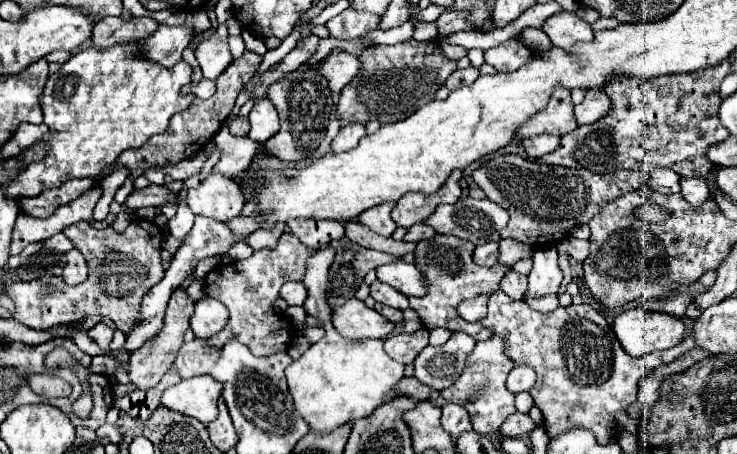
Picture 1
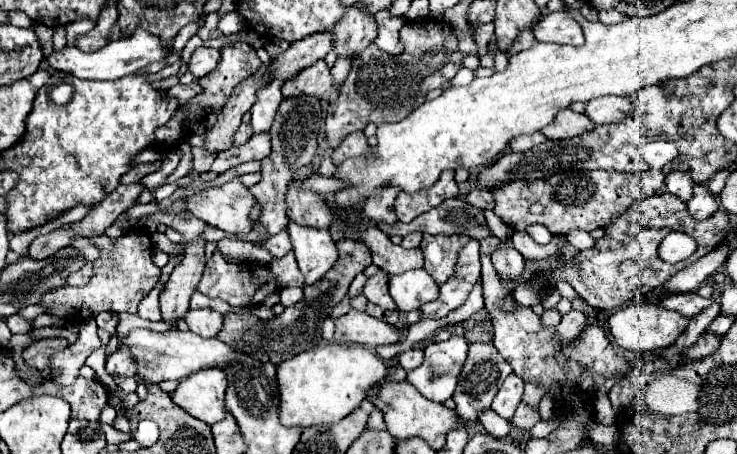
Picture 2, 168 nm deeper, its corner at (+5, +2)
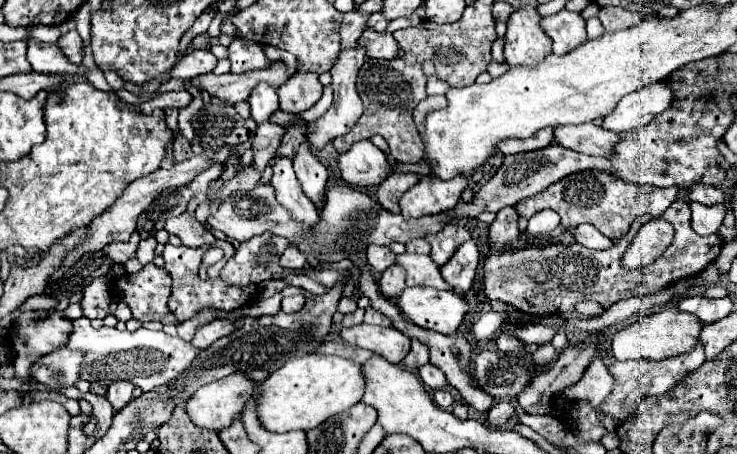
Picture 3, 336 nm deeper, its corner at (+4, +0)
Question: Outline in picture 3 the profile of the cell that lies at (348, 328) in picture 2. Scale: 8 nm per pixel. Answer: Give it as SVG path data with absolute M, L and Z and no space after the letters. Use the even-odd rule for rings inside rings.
M359 324L353 328L343 328L341 338L351 346L365 348L383 356L391 364L399 364L411 350L411 340L395 328Z

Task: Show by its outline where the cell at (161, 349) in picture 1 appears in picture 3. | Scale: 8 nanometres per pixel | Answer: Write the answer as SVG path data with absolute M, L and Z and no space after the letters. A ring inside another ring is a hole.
M183 212L181 216L169 220L165 224L165 230L169 234L177 234L181 238L181 242L191 248L209 246L215 242L215 236L201 222L197 222L195 216L191 216L189 212Z

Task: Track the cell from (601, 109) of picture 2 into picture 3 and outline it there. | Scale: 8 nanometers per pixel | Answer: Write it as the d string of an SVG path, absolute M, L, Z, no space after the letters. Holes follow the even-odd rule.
M665 82L645 86L633 94L627 94L615 110L605 116L603 128L613 132L635 130L651 122L657 114L665 112L673 102L673 90Z

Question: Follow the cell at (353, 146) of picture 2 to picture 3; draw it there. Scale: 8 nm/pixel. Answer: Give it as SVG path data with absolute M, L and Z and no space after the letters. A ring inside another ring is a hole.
M369 140L351 146L349 152L339 156L339 170L343 180L359 188L377 188L389 176L389 162L385 154Z

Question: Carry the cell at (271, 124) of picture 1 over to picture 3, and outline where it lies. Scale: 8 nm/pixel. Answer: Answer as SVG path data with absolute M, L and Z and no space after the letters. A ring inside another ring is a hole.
M265 82L257 84L249 96L249 106L251 106L251 118L257 124L269 120L269 116L279 108L279 98L275 88Z

